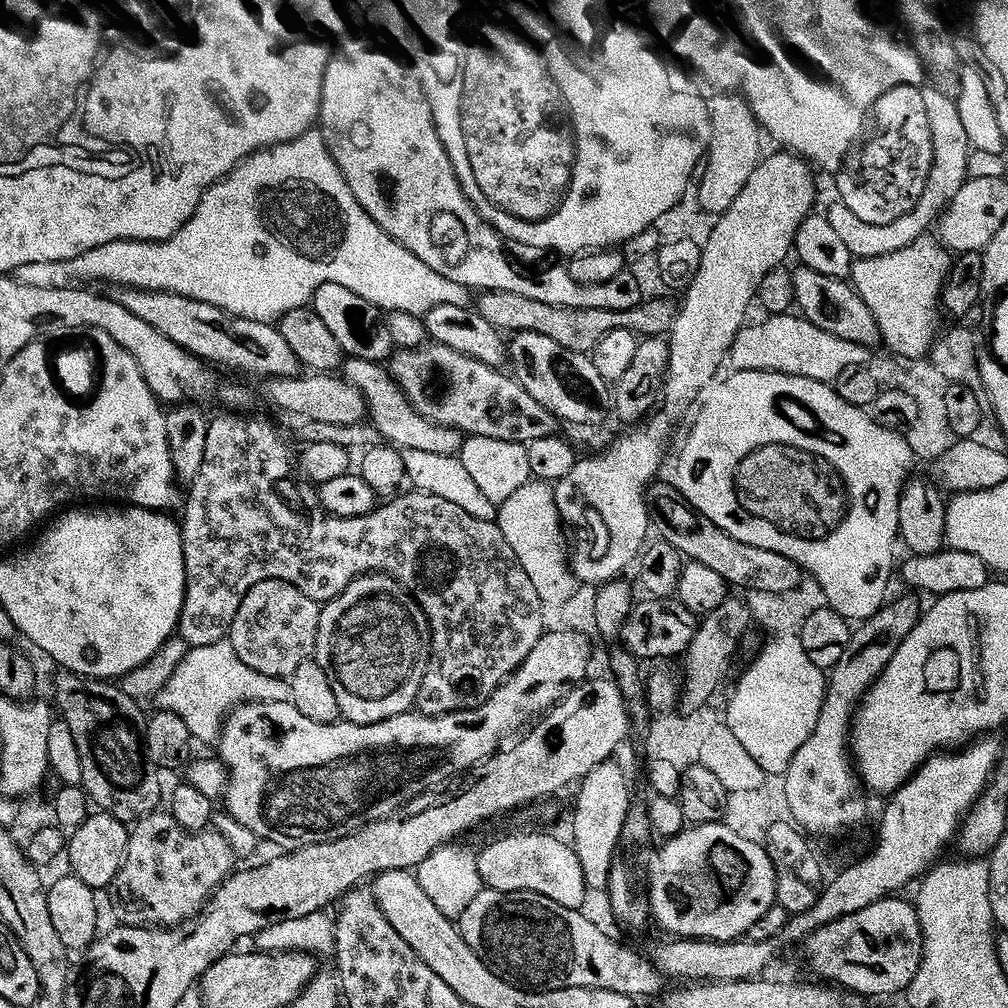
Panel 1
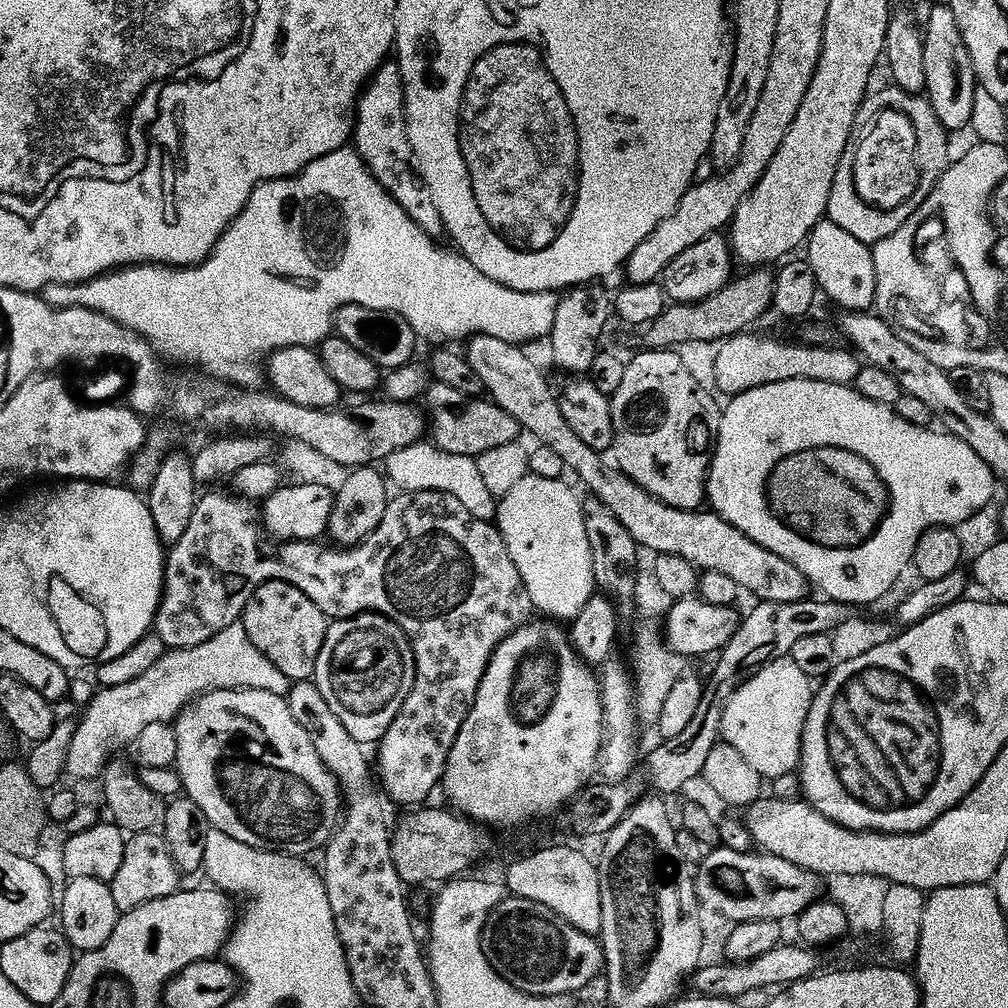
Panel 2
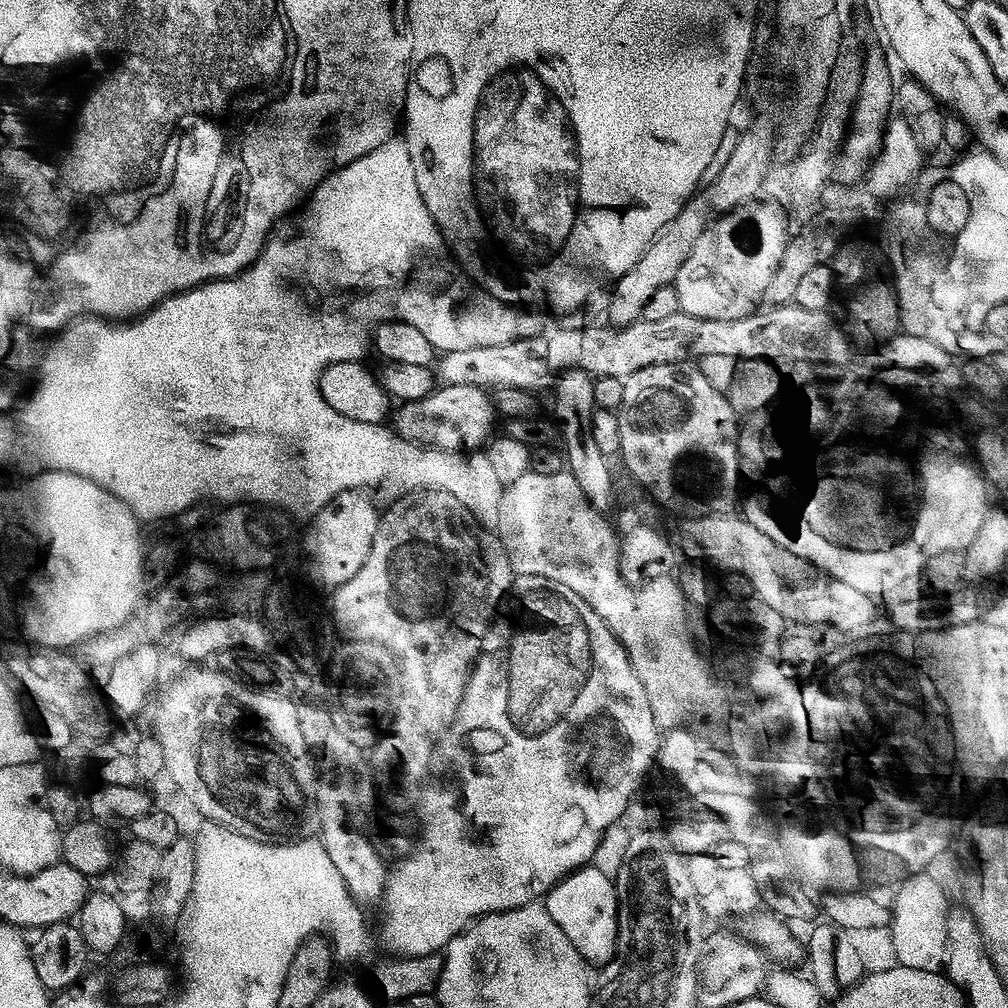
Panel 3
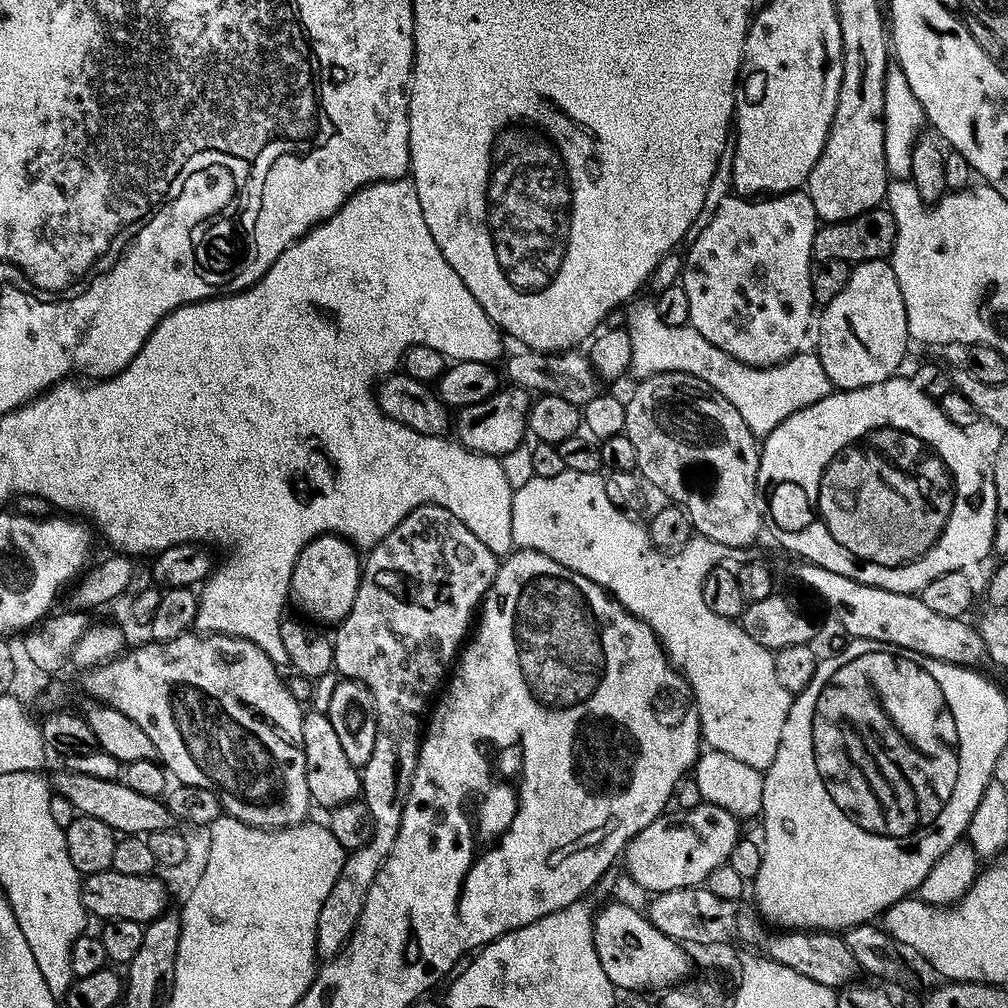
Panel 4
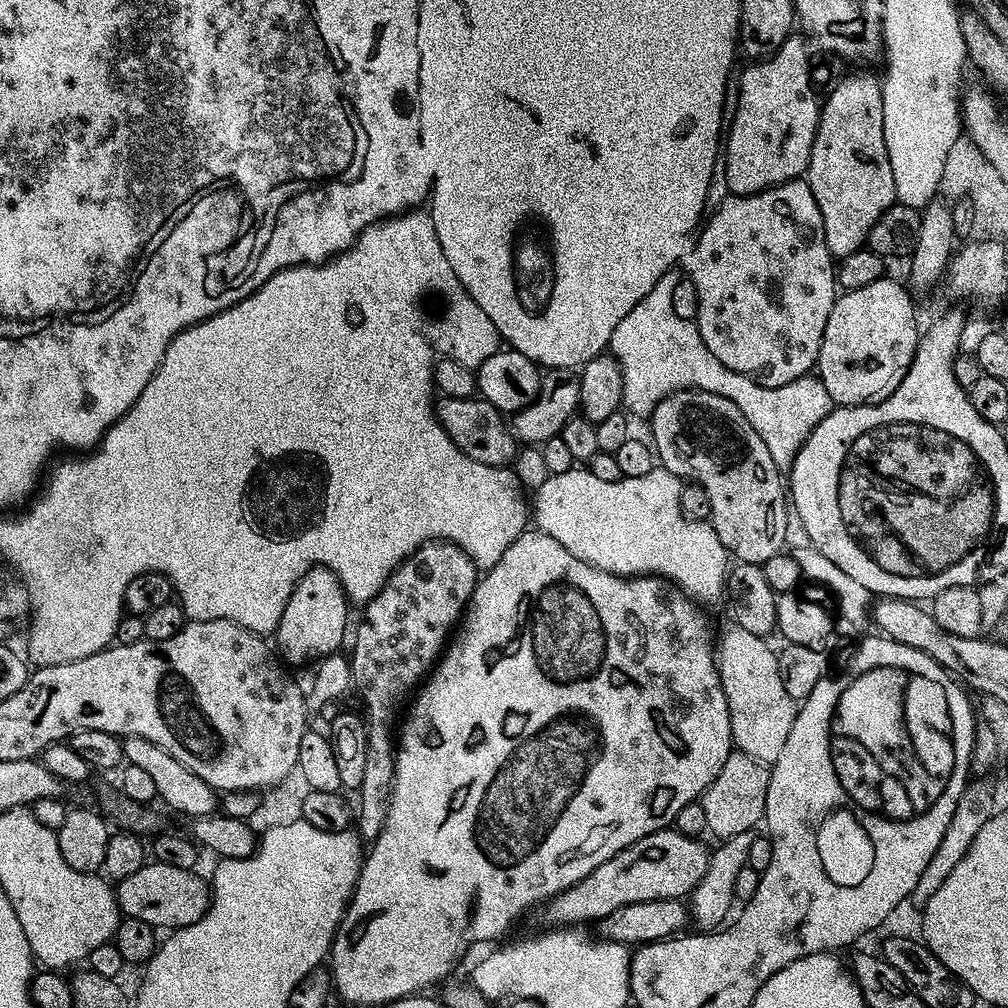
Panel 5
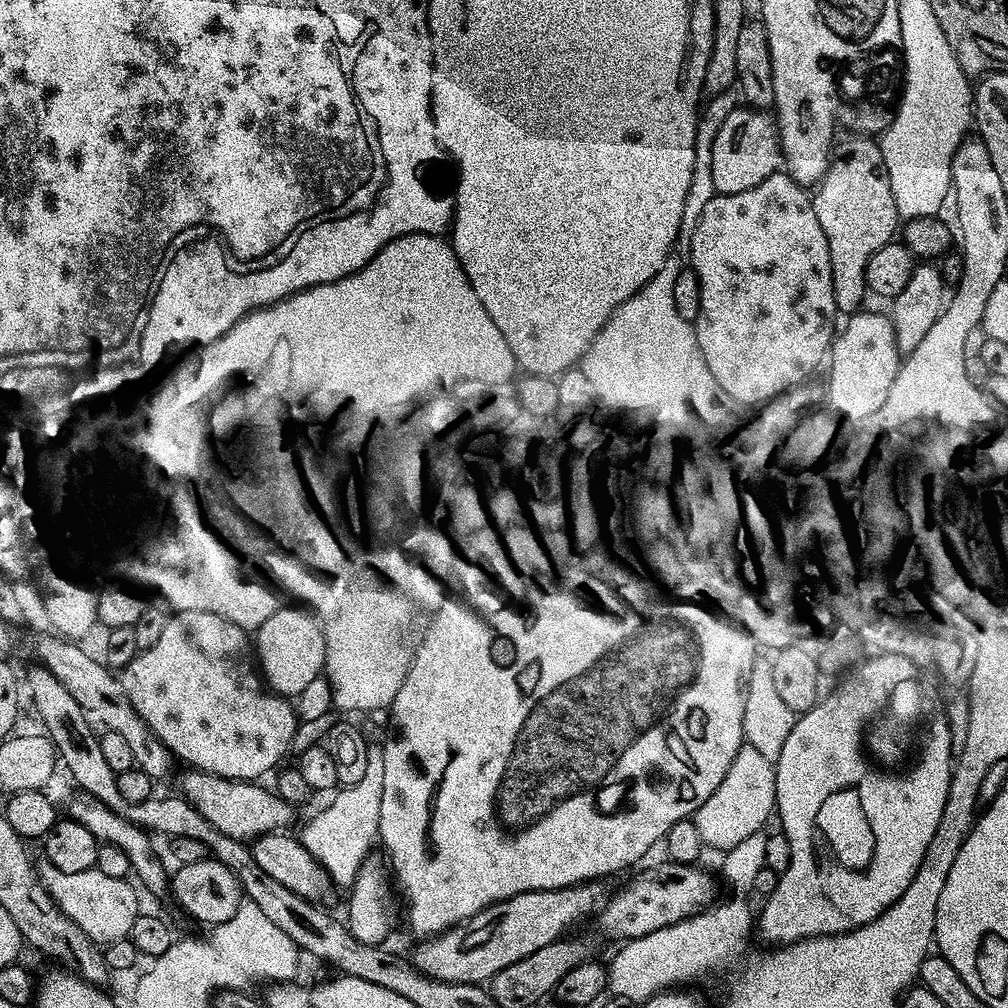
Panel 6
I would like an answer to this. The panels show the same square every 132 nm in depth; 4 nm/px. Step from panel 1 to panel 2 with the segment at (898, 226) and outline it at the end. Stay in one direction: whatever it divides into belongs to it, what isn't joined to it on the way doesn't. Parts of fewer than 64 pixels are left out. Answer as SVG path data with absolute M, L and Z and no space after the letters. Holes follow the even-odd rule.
M887 84L886 87L876 91L873 89L865 95L857 112L857 117L861 121L870 122L881 111L890 109L904 113L909 118L914 130L915 166L918 172L916 192L910 194L904 202L886 210L866 204L856 192L853 182L855 154L853 149L848 148L845 149L838 162L838 170L834 170L834 182L830 186L830 198L828 199L827 219L833 220L835 224L842 226L842 230L846 230L846 234L854 234L854 238L858 238L869 246L875 244L877 240L894 234L894 230L898 230L898 226L902 226L906 222L906 218L910 218L910 214L914 214L925 207L926 194L936 185L936 179L950 163L950 155L948 156L950 132L942 126L942 122L938 120L937 115L932 110L928 98L921 93L912 94L893 84Z

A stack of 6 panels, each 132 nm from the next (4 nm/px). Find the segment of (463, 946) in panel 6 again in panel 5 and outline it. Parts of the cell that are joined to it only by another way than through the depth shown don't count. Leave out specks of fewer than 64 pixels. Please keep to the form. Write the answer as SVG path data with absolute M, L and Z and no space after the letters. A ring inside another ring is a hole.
M675 827L660 828L654 834L634 842L618 854L611 856L602 866L590 870L586 878L582 878L574 886L559 892L543 905L545 925L548 926L584 926L587 920L599 922L603 916L618 910L622 906L630 906L634 902L650 902L651 900L680 900L687 897L702 882L708 869L709 849L704 849L704 840L695 836L687 836L676 831Z

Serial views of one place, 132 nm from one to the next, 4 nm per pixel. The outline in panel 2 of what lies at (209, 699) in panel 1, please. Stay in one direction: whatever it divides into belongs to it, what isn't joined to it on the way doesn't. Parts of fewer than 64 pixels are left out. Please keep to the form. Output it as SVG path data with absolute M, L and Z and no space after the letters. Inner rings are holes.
M240 622L226 626L226 630L218 630L214 638L206 638L206 642L198 642L198 646L193 648L167 649L164 656L158 658L158 662L154 662L150 670L138 674L138 678L122 682L122 686L110 686L97 691L97 696L88 704L88 728L71 729L66 759L67 775L77 776L80 780L88 780L91 776L99 777L110 757L119 753L116 752L119 748L124 748L127 744L129 747L138 738L138 733L150 726L150 722L175 721L180 709L191 704L202 692L210 692L213 688L257 688L284 696L289 687L288 676L282 674L282 670L278 670L278 666L274 666L274 662L270 662L270 658L266 658L266 654L254 646Z

